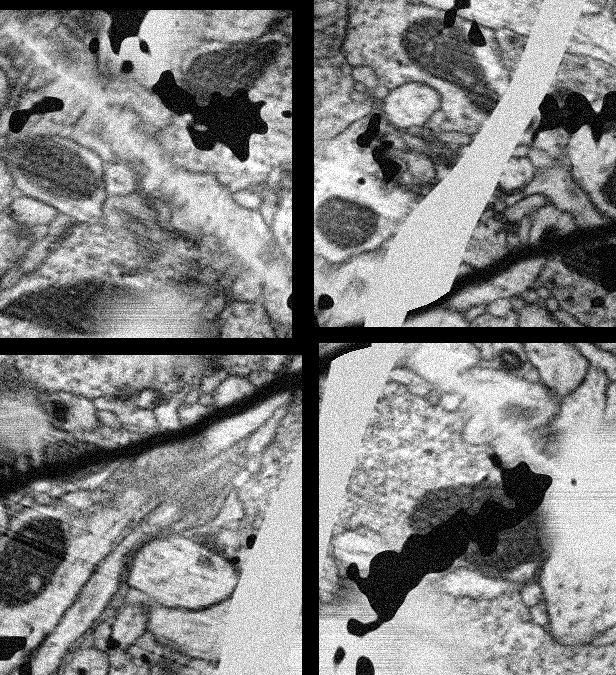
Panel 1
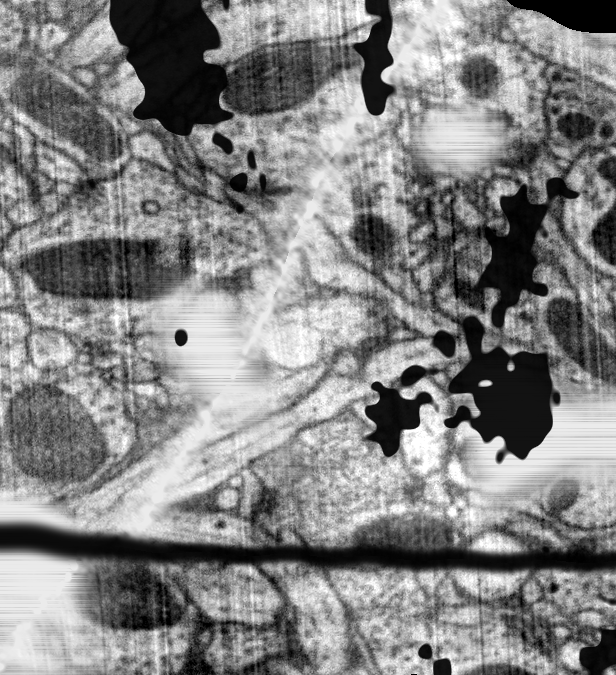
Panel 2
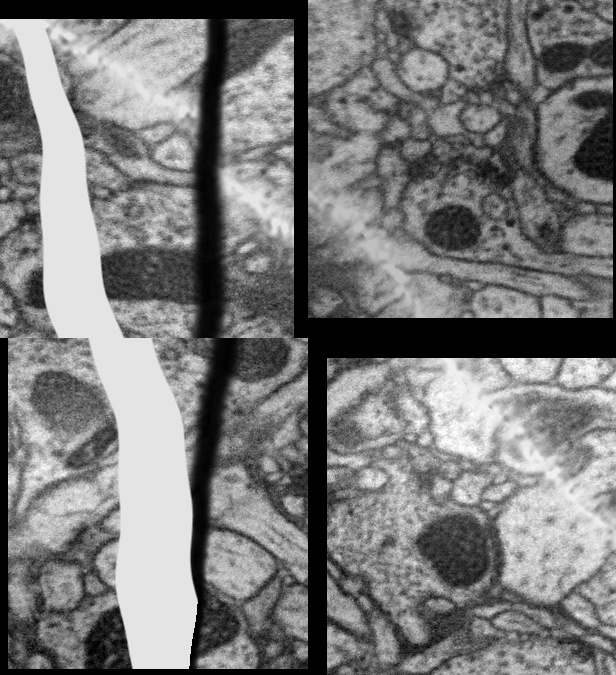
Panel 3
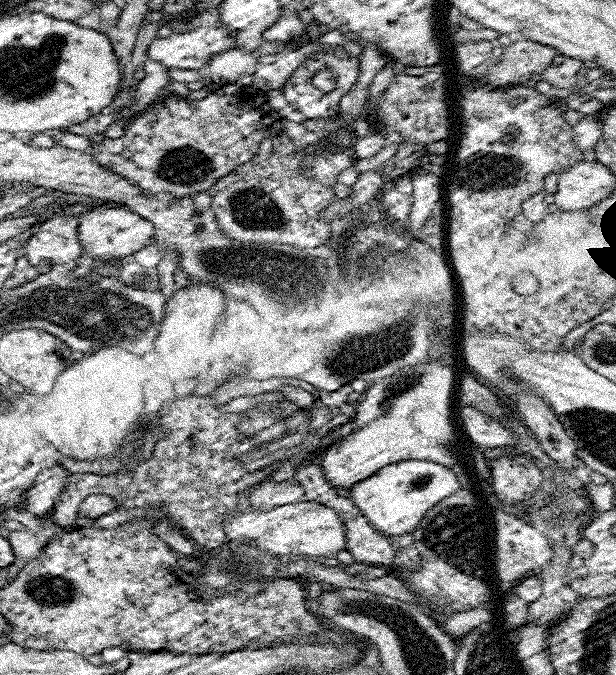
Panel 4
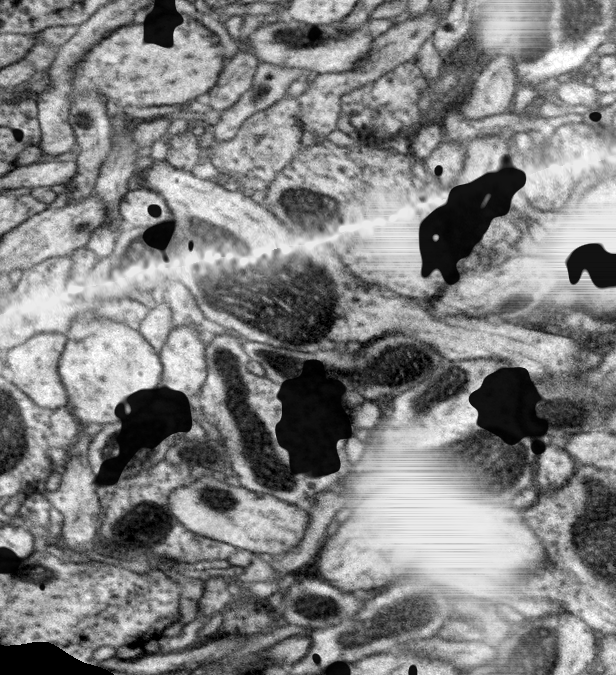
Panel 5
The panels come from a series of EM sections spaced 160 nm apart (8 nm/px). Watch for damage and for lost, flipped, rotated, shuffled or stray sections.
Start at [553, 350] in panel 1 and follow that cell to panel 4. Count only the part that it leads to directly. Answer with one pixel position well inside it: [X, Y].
[111, 233]

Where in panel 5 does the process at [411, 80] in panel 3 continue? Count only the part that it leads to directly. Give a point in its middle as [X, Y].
[327, 4]

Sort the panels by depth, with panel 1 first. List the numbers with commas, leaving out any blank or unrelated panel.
1, 2, 3, 4, 5

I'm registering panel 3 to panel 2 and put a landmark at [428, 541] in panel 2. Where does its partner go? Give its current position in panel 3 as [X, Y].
[467, 520]

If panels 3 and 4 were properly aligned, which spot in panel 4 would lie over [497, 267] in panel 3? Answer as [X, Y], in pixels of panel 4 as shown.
[128, 200]

